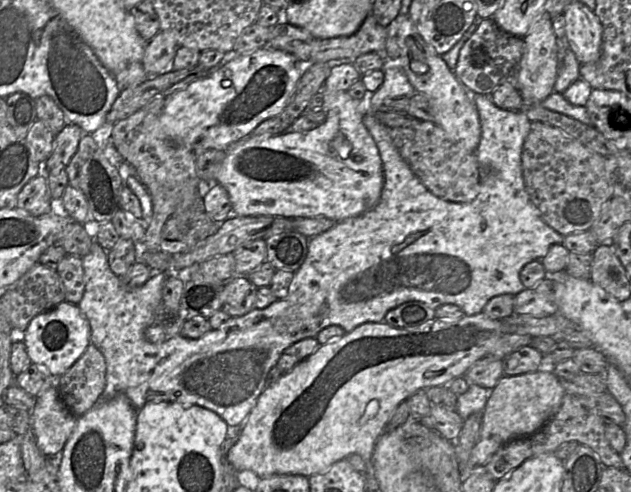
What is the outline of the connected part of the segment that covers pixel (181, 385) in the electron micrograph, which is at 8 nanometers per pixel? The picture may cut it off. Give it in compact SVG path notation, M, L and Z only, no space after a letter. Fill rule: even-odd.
M386 53L382 54L385 57L385 64L382 68L384 72L384 81L382 85L372 94L369 94L365 100L365 115L363 116L363 123L372 136L383 166L384 185L379 202L371 210L355 216L347 218L341 222L336 223L331 229L321 233L320 235L310 238L308 242L308 252L306 259L301 267L294 272L293 281L289 287L288 295L282 299L277 299L271 305L264 309L254 309L249 313L239 316L231 317L221 328L217 330L211 330L203 337L198 339L187 339L182 336L176 336L167 339L163 343L150 343L145 337L145 330L154 325L154 315L156 308L162 302L162 291L166 283L169 272L160 273L151 277L144 285L136 288L129 287L125 283L125 278L116 276L108 264L108 252L105 251L97 241L94 241L91 246L90 252L82 258L82 266L84 270L84 295L77 305L82 314L88 320L91 331L91 343L103 354L106 362L106 384L101 396L101 400L111 400L118 395L124 395L128 398L131 404L136 410L140 410L147 403L153 402L172 402L182 405L198 405L214 411L218 414L228 425L230 426L242 426L247 419L249 413L254 408L257 400L263 390L266 388L266 379L270 370L277 365L277 362L282 353L294 343L303 340L305 338L316 338L318 333L331 325L338 325L342 327L346 333L352 331L359 325L368 322L383 322L387 312L405 302L408 301L420 301L425 303L429 308L436 310L438 307L445 304L454 304L459 306L465 315L472 316L480 312L483 312L484 307L488 301L498 295L511 294L516 296L523 291L525 286L520 279L520 272L523 267L531 261L541 261L541 259L547 254L549 248L554 244L562 244L564 236L558 233L545 223L542 218L542 214L535 206L529 193L526 190L523 168L522 168L522 152L525 139L530 131L531 121L521 110L505 110L498 107L490 98L490 95L484 95L481 93L473 92L467 89L470 97L474 100L480 117L481 123L481 139L479 145L475 151L478 167L479 167L479 182L480 192L477 197L465 203L450 202L442 198L437 197L431 193L419 180L419 178L413 173L409 165L401 157L397 147L395 146L393 139L390 136L390 127L385 126L377 120L375 112L379 110L382 104L387 99L393 99L397 97L410 96L412 97L416 92L412 84L410 83L404 69L401 66L389 59Z

